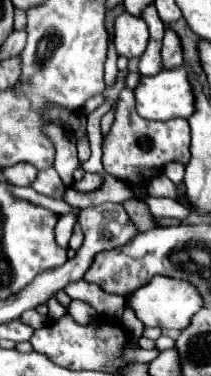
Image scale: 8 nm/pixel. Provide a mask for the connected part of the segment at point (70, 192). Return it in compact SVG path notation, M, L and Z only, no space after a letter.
M105 175L105 187L93 191L93 193L83 193L83 196L76 194L74 189L66 189L63 200L73 207L91 207L91 205L101 205L107 201L113 203L123 203L125 199L133 197L135 193L131 193L131 189L125 183L119 183L119 179L113 179L111 175Z

